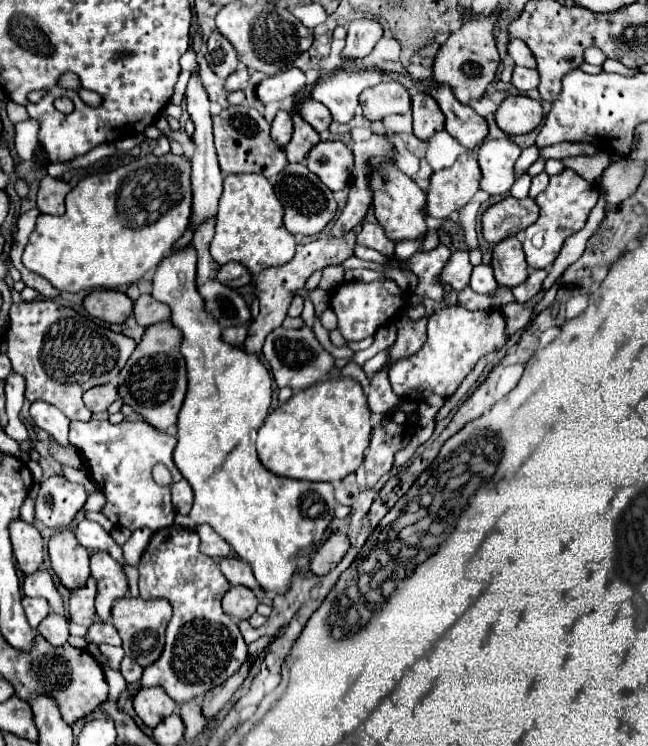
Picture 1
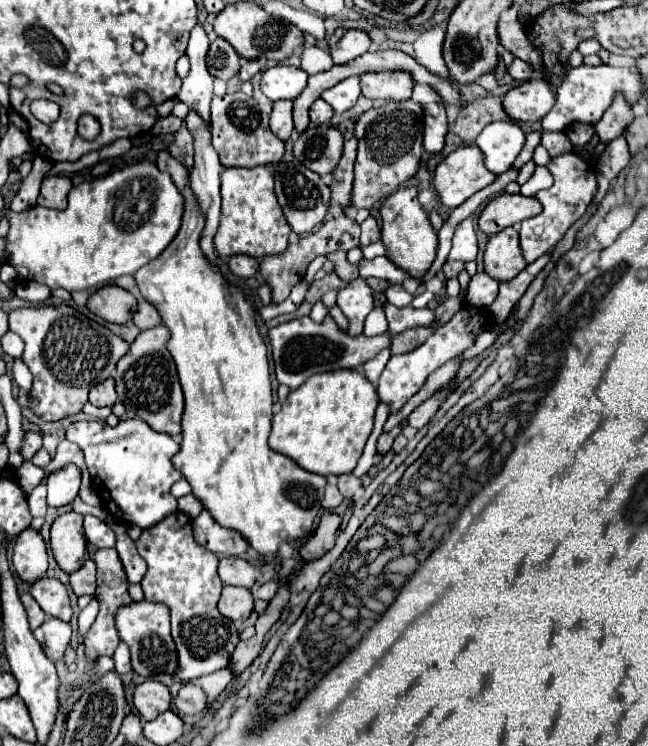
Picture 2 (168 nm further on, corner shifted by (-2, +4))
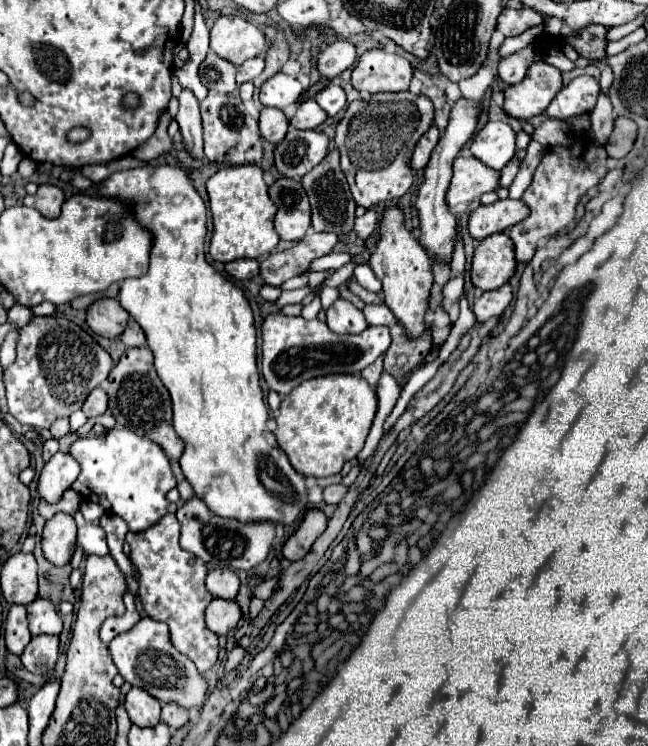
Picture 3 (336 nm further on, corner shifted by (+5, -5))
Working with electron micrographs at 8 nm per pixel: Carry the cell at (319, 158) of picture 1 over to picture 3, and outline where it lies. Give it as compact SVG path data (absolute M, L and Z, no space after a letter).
M290 130L274 150L274 164L286 178L300 180L328 154L328 138L318 130Z

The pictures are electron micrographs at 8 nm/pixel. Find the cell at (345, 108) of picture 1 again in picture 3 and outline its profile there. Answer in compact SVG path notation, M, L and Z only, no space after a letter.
M332 80L320 92L316 92L316 102L326 110L328 116L336 116L346 106L344 90Z

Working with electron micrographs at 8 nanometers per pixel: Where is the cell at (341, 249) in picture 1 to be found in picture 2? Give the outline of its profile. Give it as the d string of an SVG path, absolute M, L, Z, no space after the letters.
M341 215L337 219L331 219L331 221L323 223L319 231L303 235L299 241L291 243L285 253L275 255L275 257L263 257L261 265L259 265L259 273L265 279L265 283L271 287L273 303L281 303L289 297L291 289L305 277L305 271L315 257L327 255L331 251L349 251L353 247L359 247L359 223Z

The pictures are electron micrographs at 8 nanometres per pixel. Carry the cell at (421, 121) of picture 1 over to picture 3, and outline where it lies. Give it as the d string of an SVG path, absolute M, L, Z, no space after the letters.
M432 124L430 130L420 138L420 142L416 144L416 148L414 148L414 152L412 152L410 166L412 166L414 170L420 170L420 168L424 168L424 166L428 164L430 154L432 154L432 150L434 150L438 138L440 138L440 132L438 132L438 128Z

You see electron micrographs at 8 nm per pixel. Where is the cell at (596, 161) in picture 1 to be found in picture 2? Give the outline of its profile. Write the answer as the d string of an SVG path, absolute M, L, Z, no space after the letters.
M543 131L541 145L549 151L551 157L561 155L563 151L573 151L573 145L571 145L571 141L569 141L569 137L565 133L545 133Z

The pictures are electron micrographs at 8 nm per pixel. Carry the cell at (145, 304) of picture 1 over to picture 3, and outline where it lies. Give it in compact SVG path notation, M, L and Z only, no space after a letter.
M130 318L130 322L128 322L128 326L126 326L126 330L122 332L120 340L122 340L128 348L136 348L136 346L144 346L144 344L146 344L146 336L144 336L142 328L140 328L132 318Z

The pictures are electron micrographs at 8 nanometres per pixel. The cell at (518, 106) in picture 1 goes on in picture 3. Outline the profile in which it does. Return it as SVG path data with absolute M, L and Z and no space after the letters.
M538 60L530 66L526 78L520 84L510 85L504 90L506 114L526 120L542 114L552 98L562 88L560 70Z

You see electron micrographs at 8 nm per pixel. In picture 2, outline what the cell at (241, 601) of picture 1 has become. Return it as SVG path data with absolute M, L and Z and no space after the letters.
M223 587L219 599L219 611L227 619L247 619L253 611L253 595L249 589L243 587Z

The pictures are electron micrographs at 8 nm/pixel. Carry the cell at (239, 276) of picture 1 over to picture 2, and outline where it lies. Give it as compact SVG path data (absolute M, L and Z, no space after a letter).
M233 255L227 265L229 265L229 271L241 279L255 277L259 271L259 261L249 255Z

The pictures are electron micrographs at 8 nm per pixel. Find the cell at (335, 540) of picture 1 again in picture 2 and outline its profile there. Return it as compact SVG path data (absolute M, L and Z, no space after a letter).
M325 513L315 535L301 547L303 561L317 561L325 553L329 553L335 545L335 539L341 531L341 517L337 513Z

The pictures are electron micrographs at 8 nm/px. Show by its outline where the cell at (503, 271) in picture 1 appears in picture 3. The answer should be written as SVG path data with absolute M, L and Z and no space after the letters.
M492 234L474 248L470 280L476 288L496 290L514 276L514 270L514 244L508 234Z

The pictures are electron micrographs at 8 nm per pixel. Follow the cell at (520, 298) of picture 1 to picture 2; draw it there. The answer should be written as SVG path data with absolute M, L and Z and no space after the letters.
M549 253L543 255L543 257L539 257L537 261L533 261L531 265L527 265L515 279L505 281L505 283L499 285L499 295L497 295L495 303L491 305L491 313L495 315L495 321L497 323L503 323L507 319L507 315L513 309L513 305L523 297L523 293L527 291L527 287L535 279L535 275L547 265L549 257L551 257Z

